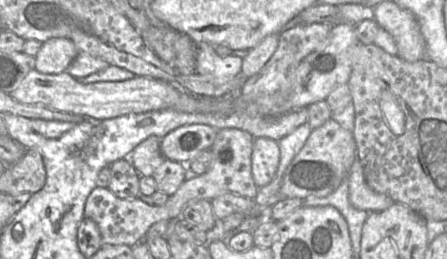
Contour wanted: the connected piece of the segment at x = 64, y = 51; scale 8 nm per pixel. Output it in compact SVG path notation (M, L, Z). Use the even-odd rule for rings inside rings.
M51 38L44 42L35 58L35 70L44 74L60 74L67 71L79 54L68 38Z

